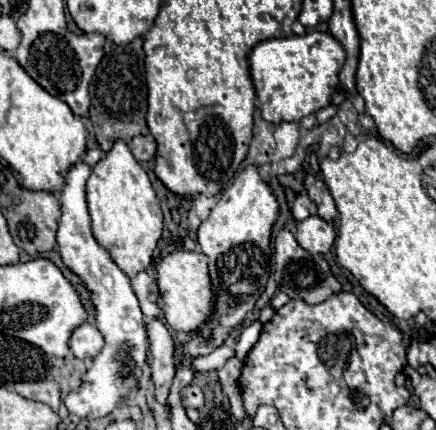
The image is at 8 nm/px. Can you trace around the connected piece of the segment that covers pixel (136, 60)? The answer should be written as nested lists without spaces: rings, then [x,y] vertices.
[[[135,38],[127,46],[109,46],[101,64],[97,66],[95,80],[91,84],[91,110],[89,118],[95,128],[95,136],[103,152],[111,150],[115,140],[131,142],[137,134],[149,134],[145,114],[147,114],[147,86],[143,82],[145,72],[145,54],[143,54],[143,38]]]

